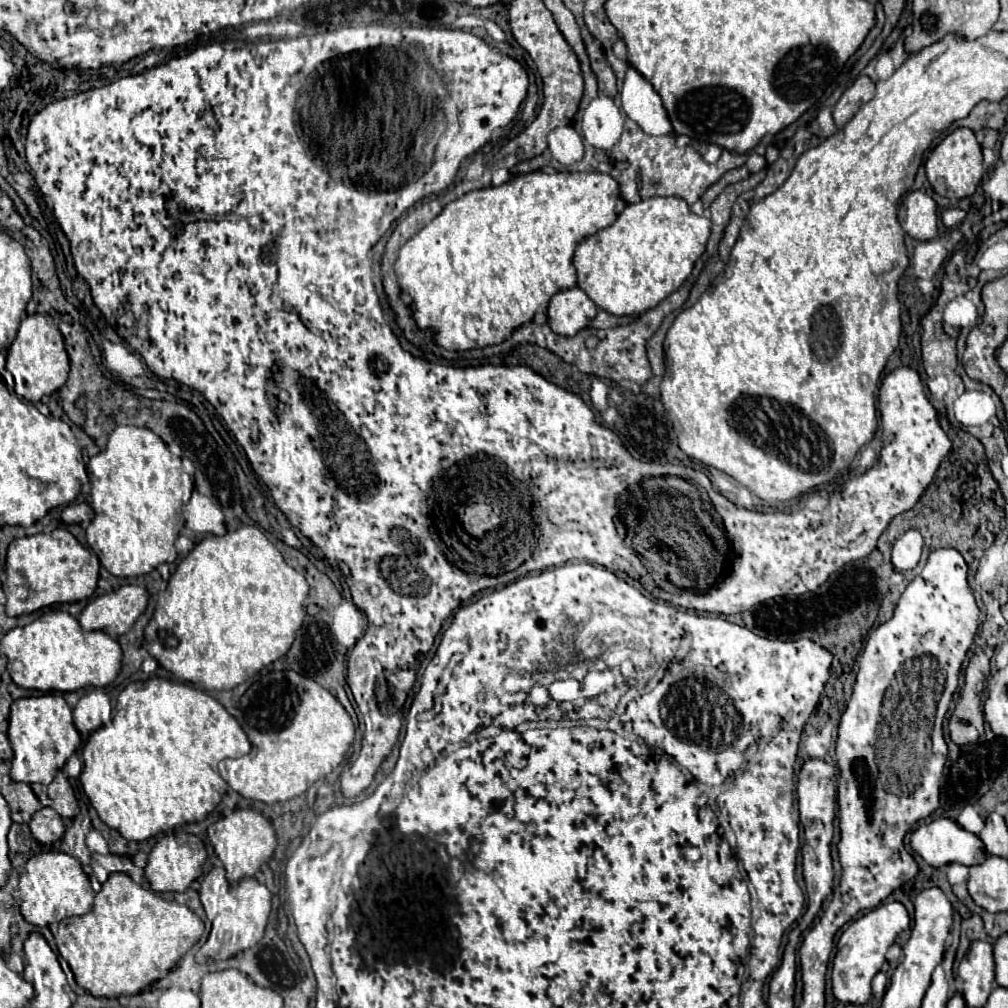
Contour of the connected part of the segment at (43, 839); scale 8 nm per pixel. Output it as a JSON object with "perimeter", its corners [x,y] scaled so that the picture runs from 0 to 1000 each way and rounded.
{"perimeter":[[[42,802],[42,804],[38,804],[32,810],[30,823],[32,823],[32,829],[40,837],[52,837],[52,835],[56,835],[56,833],[62,831],[62,827],[63,827],[63,815],[62,815],[62,812],[58,810],[56,804]]]}

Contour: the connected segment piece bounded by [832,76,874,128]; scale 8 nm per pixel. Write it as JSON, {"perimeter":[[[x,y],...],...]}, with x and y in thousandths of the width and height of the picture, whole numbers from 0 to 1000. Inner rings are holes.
{"perimeter":[[[853,75],[831,99],[827,105],[827,121],[831,127],[837,127],[839,121],[853,109],[855,103],[867,97],[867,81],[861,75]]]}

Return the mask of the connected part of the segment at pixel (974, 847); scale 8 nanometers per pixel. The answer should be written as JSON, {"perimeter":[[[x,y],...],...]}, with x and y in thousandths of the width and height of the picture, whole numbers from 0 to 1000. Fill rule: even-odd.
{"perimeter":[[[929,812],[927,815],[909,821],[905,825],[903,839],[905,839],[907,845],[911,845],[927,861],[933,861],[933,859],[938,859],[938,857],[946,857],[946,855],[948,857],[956,857],[956,859],[966,859],[970,855],[976,855],[978,849],[980,849],[978,843],[976,843],[976,837],[972,835],[970,829],[958,825],[946,813],[940,813],[940,812]]]}

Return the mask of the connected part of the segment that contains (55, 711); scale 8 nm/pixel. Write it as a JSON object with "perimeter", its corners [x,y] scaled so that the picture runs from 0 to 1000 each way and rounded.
{"perimeter":[[[44,688],[32,692],[20,692],[12,698],[8,732],[14,744],[10,770],[24,778],[50,778],[62,764],[65,754],[79,742],[79,728],[71,716],[71,704],[62,688]]]}

